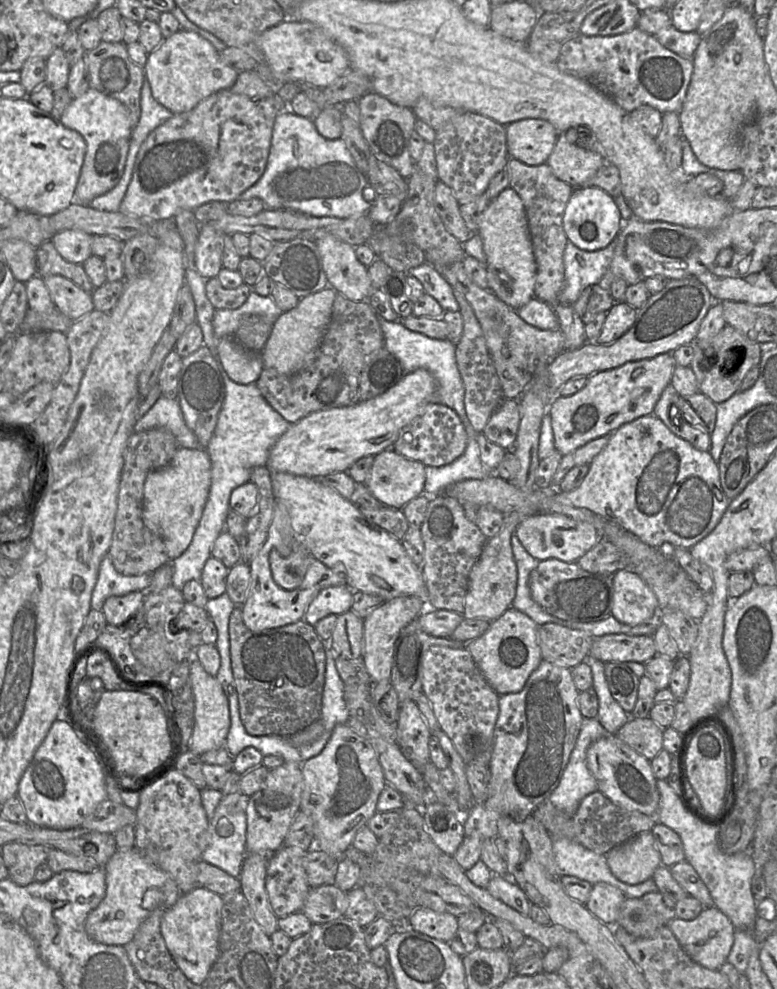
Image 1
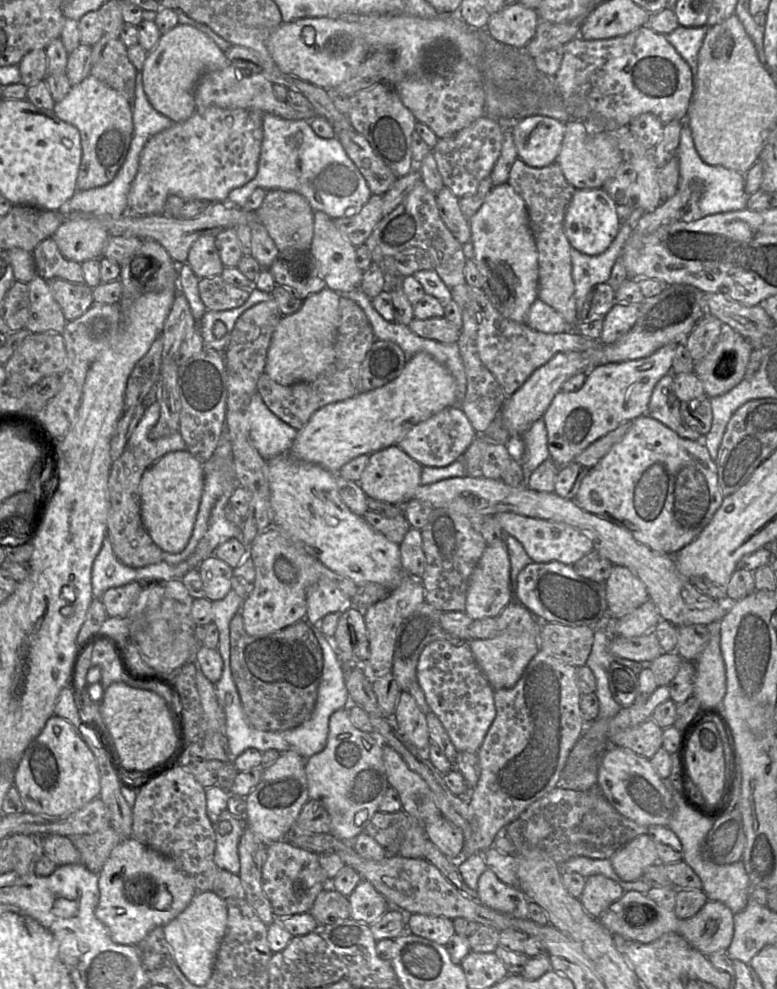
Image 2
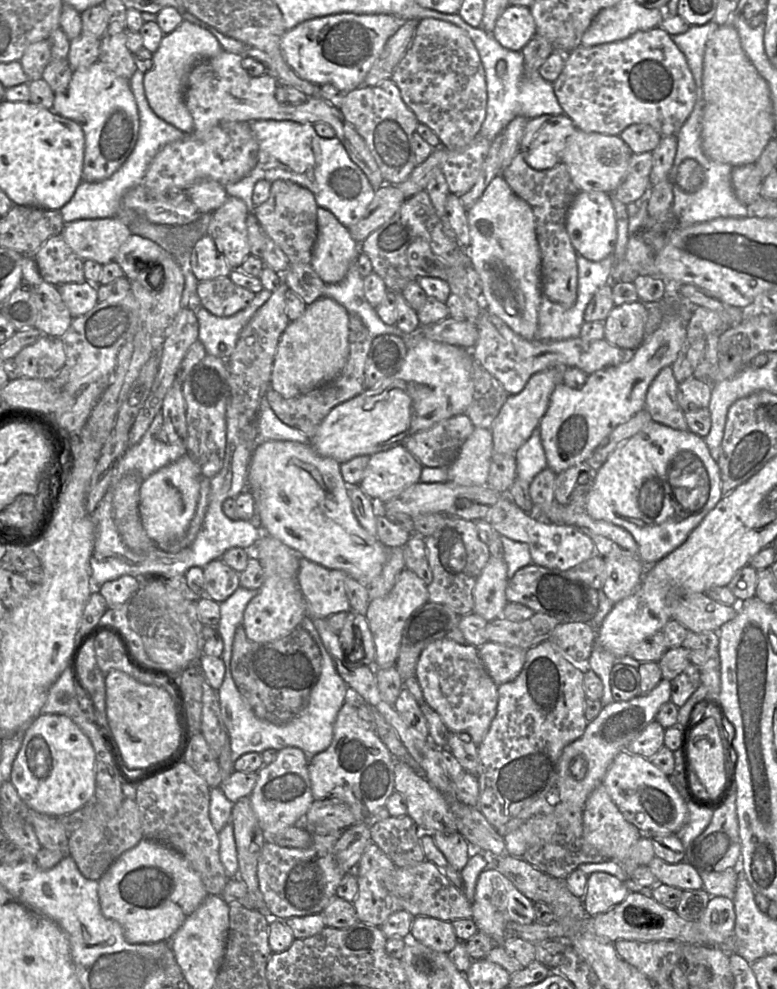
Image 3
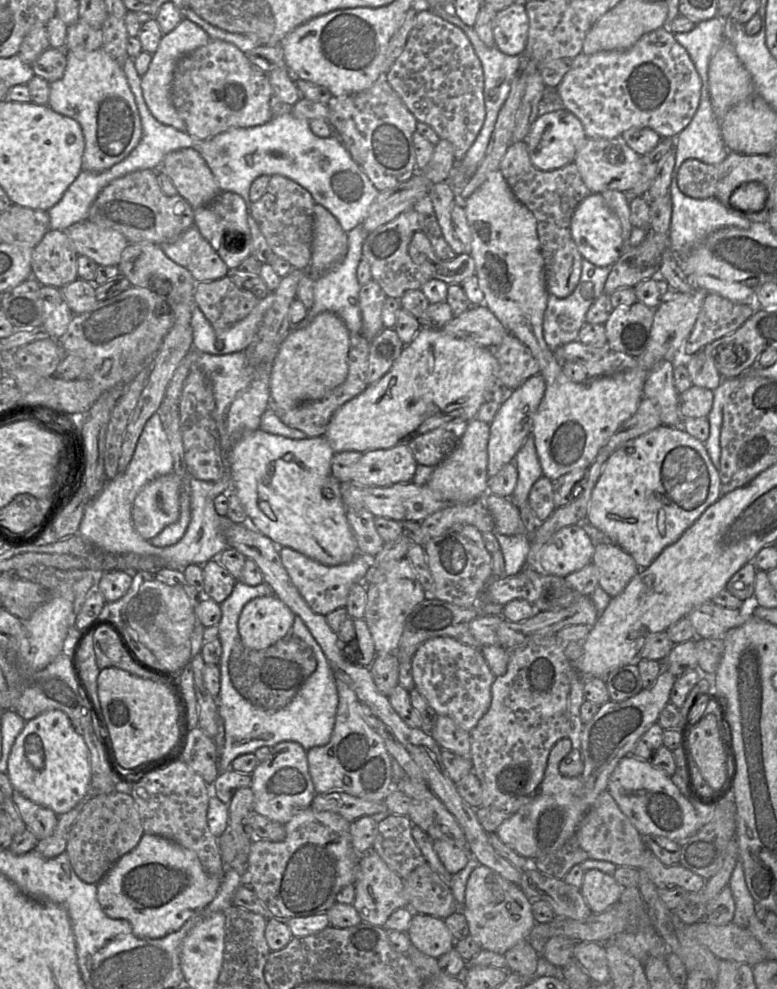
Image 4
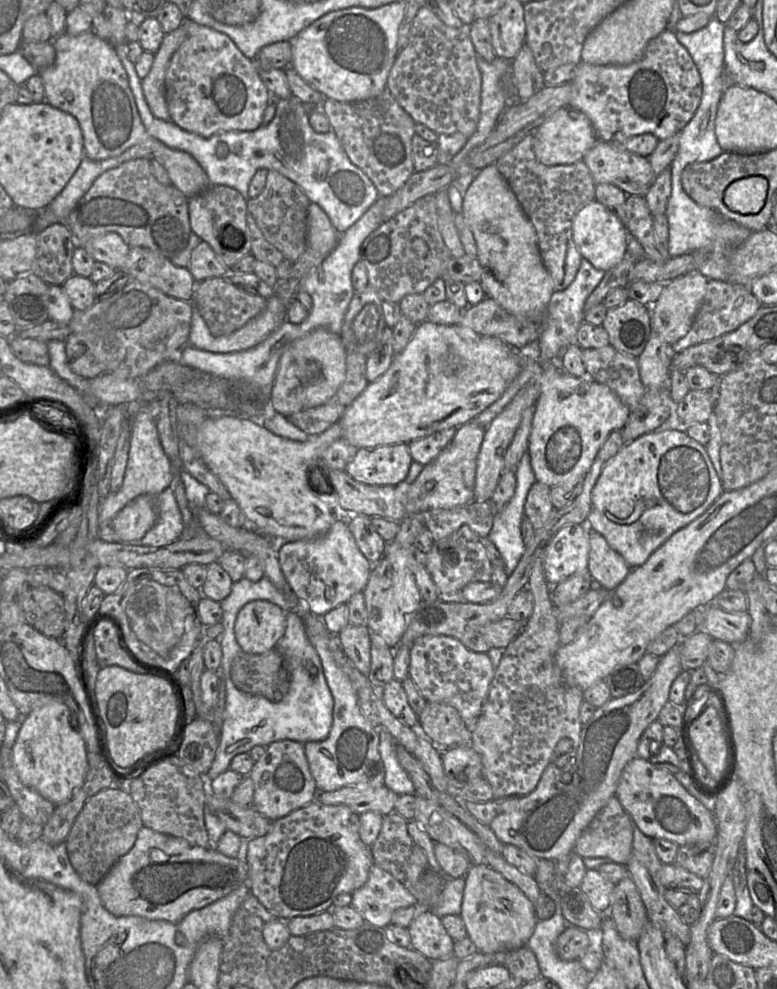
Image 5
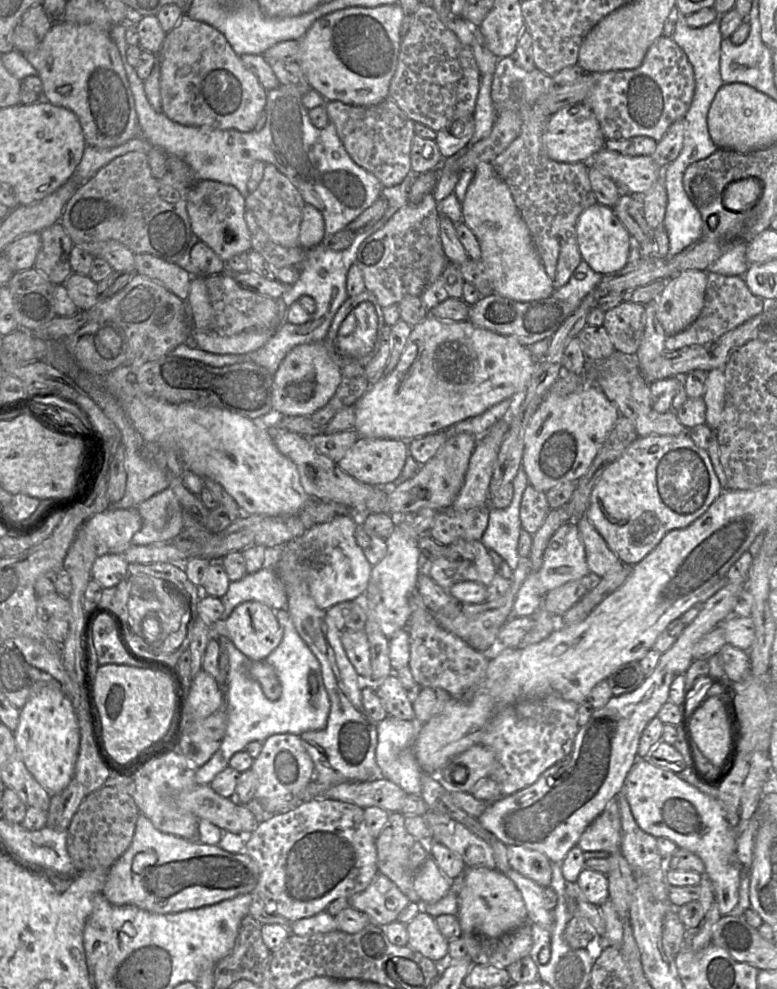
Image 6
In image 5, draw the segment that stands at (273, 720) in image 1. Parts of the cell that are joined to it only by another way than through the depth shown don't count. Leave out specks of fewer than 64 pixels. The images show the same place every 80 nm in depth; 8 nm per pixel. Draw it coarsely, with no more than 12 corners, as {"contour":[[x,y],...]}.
{"contour":[[276,649],[242,651],[230,676],[238,690],[280,702],[290,674]]}

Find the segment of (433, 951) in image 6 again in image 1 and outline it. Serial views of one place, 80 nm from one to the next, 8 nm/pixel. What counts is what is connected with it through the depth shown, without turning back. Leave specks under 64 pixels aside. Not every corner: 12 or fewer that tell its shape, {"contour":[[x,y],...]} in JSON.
{"contour":[[417,908],[412,930],[442,942],[458,930],[456,916]]}

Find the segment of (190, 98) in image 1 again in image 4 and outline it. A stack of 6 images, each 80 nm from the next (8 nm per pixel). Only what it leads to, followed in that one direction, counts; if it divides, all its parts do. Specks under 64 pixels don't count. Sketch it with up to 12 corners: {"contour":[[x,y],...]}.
{"contour":[[184,18],[163,34],[141,77],[144,100],[160,123],[185,131],[172,102],[177,62],[209,35]]}

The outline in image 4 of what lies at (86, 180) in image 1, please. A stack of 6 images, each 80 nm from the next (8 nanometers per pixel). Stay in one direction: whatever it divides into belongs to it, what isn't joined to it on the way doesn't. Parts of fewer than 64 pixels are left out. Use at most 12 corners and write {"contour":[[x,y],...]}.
{"contour":[[64,50],[48,106],[80,124],[83,170],[108,170],[141,140],[123,65]]}

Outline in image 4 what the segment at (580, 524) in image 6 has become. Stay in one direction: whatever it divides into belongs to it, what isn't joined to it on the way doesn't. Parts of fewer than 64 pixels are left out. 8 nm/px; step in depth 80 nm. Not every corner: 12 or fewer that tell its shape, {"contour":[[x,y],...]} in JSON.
{"contour":[[614,543],[596,545],[598,586],[618,596],[641,570]]}

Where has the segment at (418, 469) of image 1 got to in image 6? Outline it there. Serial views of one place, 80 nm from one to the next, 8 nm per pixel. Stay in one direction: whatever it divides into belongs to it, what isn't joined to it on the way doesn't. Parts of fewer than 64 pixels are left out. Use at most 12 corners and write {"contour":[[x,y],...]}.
{"contour":[[359,437],[337,464],[368,485],[397,485],[403,440]]}

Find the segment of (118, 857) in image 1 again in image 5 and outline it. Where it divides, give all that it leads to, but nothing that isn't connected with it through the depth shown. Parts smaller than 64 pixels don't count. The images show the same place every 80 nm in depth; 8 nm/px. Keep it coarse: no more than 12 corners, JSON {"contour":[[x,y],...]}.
{"contour":[[143,826],[97,885],[114,916],[180,922],[248,864]]}

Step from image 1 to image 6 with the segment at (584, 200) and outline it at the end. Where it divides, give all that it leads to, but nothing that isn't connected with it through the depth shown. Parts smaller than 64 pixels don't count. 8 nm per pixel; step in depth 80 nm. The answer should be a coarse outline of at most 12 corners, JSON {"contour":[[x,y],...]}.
{"contour":[[595,203],[576,224],[597,273],[624,268],[633,241],[613,208]]}

